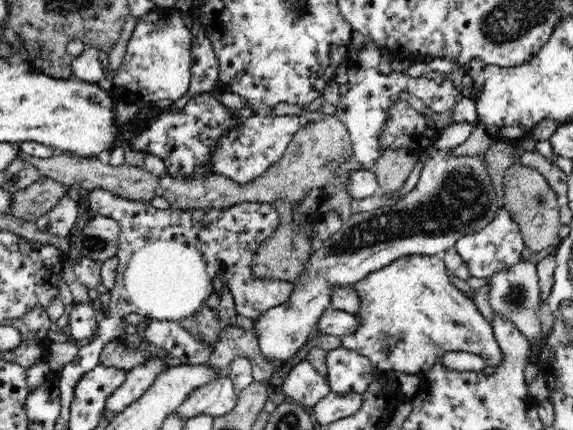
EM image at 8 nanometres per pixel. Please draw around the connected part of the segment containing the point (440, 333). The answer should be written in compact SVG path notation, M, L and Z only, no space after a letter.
M417 254L399 257L381 269L369 273L354 286L359 294L360 310L354 314L358 325L355 333L340 337L347 349L370 359L378 372L403 371L422 376L430 370L445 352L469 352L481 356L485 365L500 366L502 351L491 322L475 306L473 298L465 296L451 281L442 256Z

